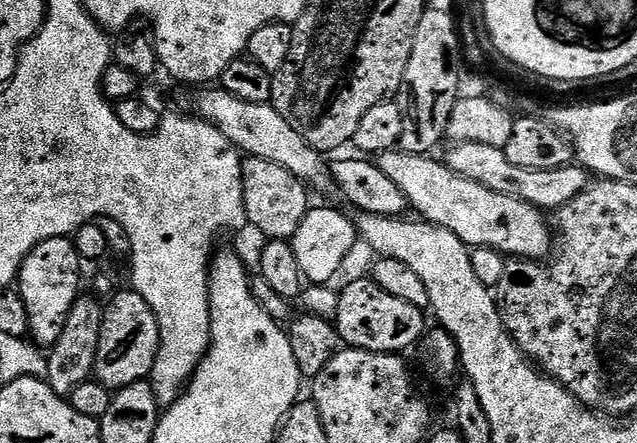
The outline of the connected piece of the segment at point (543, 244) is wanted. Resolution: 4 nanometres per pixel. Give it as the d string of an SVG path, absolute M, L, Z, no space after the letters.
M391 150L388 152L381 153L377 157L376 163L380 170L384 170L384 174L388 174L388 178L392 178L392 182L396 182L396 186L400 186L400 194L406 196L407 205L411 209L415 208L419 212L421 219L428 224L435 224L436 226L444 226L448 230L452 230L452 234L456 234L456 238L460 238L465 242L471 249L476 248L490 248L493 252L501 252L503 257L506 258L517 258L519 260L536 260L539 262L545 261L547 257L551 255L552 244L550 248L550 228L552 232L552 224L545 220L543 209L533 208L528 202L520 202L516 198L511 196L505 196L504 194L496 194L494 190L488 190L486 186L480 186L478 182L472 182L464 178L463 176L456 175L451 168L447 168L445 163L441 159L433 160L433 155L427 154L425 156L418 156L415 152L404 152L401 150Z

